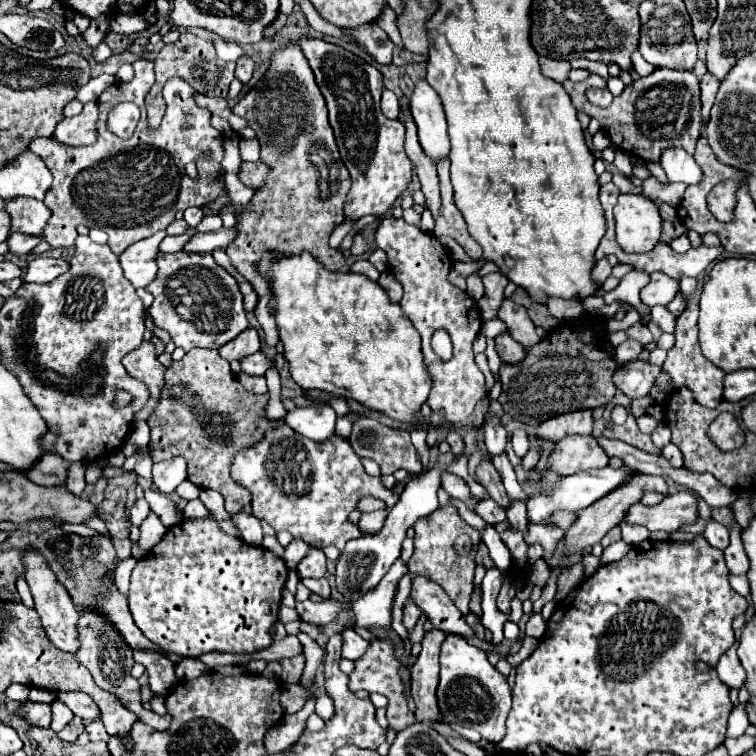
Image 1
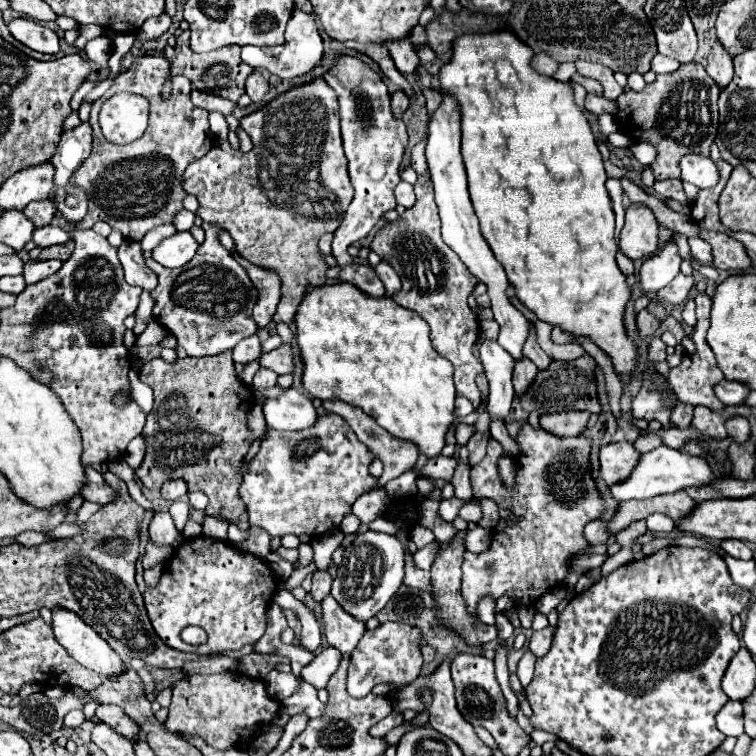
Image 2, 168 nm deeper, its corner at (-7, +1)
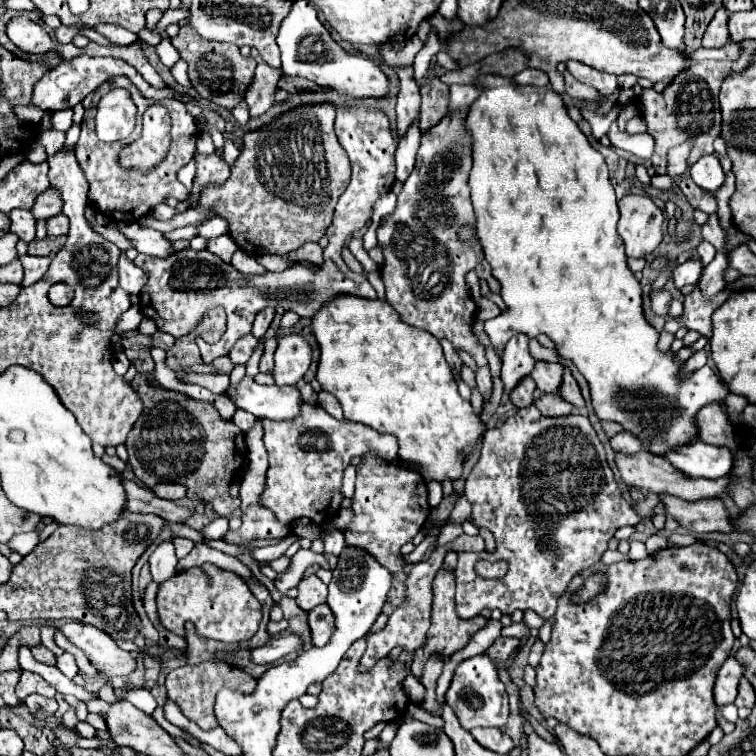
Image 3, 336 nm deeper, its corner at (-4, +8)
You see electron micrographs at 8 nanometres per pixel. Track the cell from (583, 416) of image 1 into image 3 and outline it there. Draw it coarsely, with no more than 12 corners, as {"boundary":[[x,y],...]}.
{"boundary":[[540,395],[534,405],[544,417],[570,415],[574,405],[550,395]]}

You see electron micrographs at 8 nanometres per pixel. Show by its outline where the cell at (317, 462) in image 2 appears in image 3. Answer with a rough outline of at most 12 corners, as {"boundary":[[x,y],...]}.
{"boundary":[[302,403],[264,421],[260,505],[278,523],[330,523],[352,457],[398,442]]}

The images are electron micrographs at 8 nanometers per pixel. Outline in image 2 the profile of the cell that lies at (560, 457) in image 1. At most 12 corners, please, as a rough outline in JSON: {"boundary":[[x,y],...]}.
{"boundary":[[631,442],[599,450],[601,476],[607,484],[623,482],[641,454]]}

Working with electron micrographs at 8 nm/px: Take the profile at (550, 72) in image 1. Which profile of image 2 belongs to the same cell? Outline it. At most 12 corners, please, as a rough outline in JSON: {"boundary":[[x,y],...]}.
{"boundary":[[535,54],[531,66],[535,72],[551,76],[559,64],[547,54]]}

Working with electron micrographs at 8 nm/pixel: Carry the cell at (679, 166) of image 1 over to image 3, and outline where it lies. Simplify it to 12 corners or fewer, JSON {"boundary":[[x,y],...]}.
{"boundary":[[716,155],[700,157],[690,165],[696,185],[716,191],[724,171]]}

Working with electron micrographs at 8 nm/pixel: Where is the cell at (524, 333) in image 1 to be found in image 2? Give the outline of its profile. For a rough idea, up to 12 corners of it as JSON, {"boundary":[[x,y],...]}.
{"boundary":[[531,328],[523,354],[539,370],[551,364],[551,358],[539,348]]}

